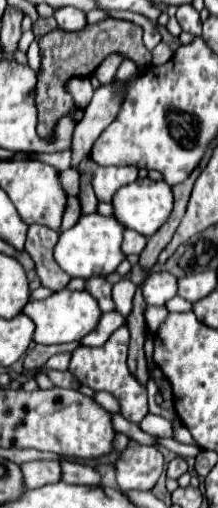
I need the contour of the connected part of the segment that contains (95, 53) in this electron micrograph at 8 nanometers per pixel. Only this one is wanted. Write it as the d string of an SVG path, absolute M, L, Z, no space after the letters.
M103 19L95 25L87 25L81 31L69 33L63 29L55 29L39 39L41 47L41 67L37 73L35 87L35 105L37 105L37 135L49 137L55 123L73 109L73 97L67 91L67 81L73 77L91 77L93 71L103 63L103 59L111 53L119 53L125 59L135 61L137 65L149 65L149 53L141 39L141 27L131 21L119 19Z

